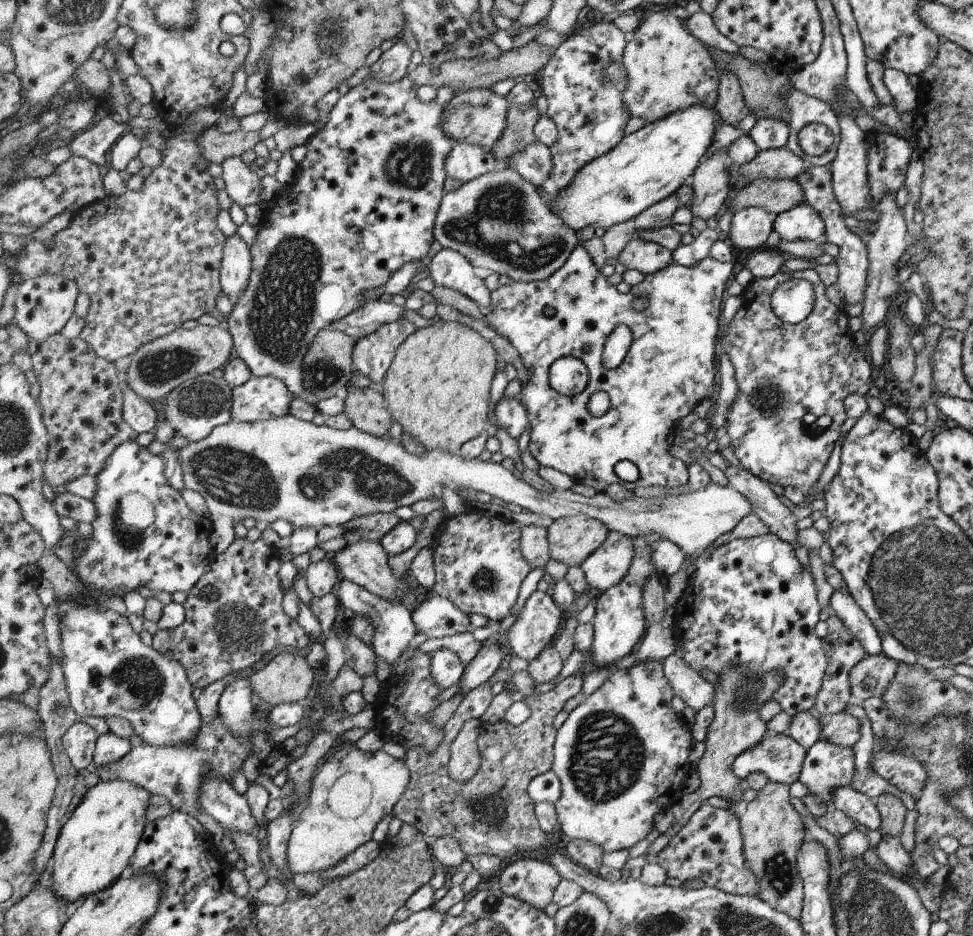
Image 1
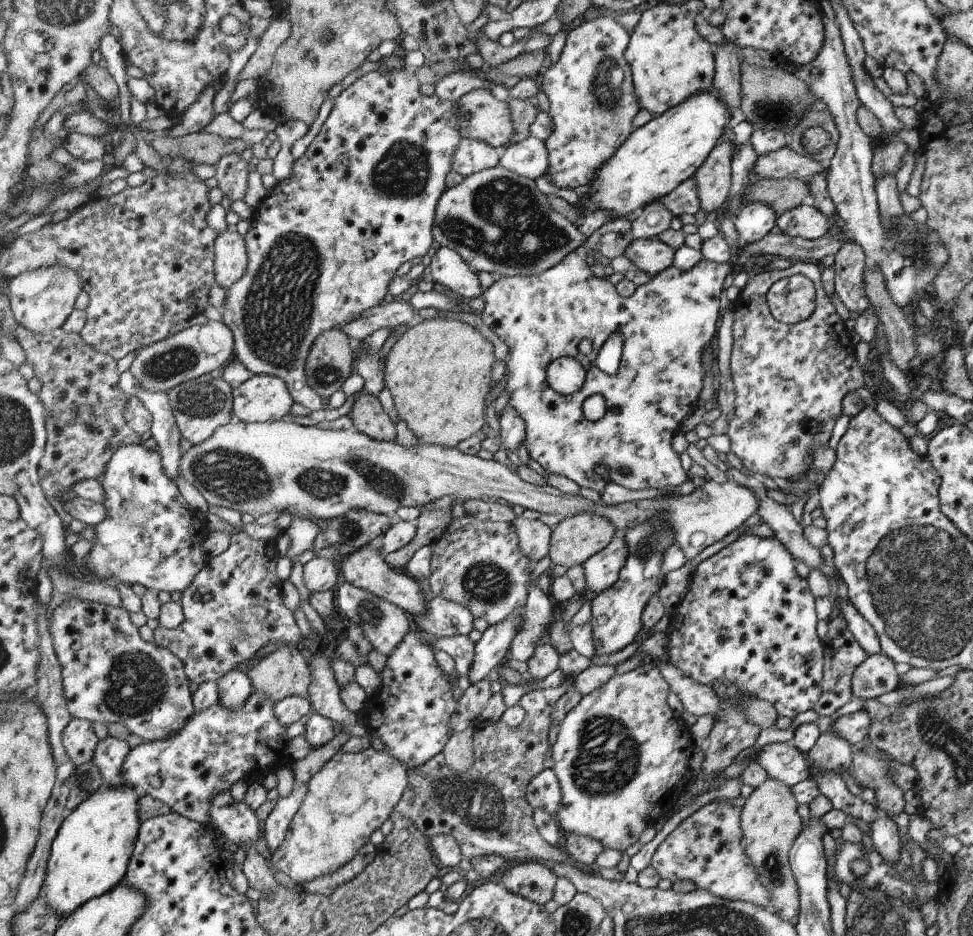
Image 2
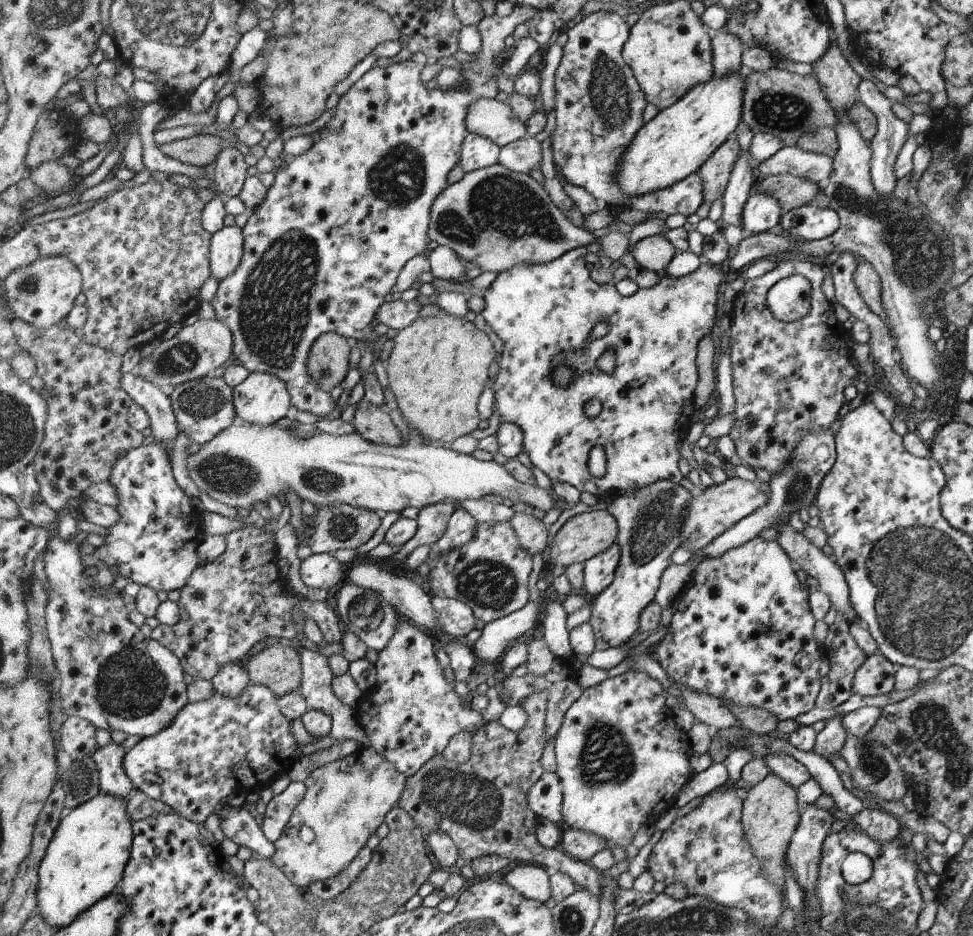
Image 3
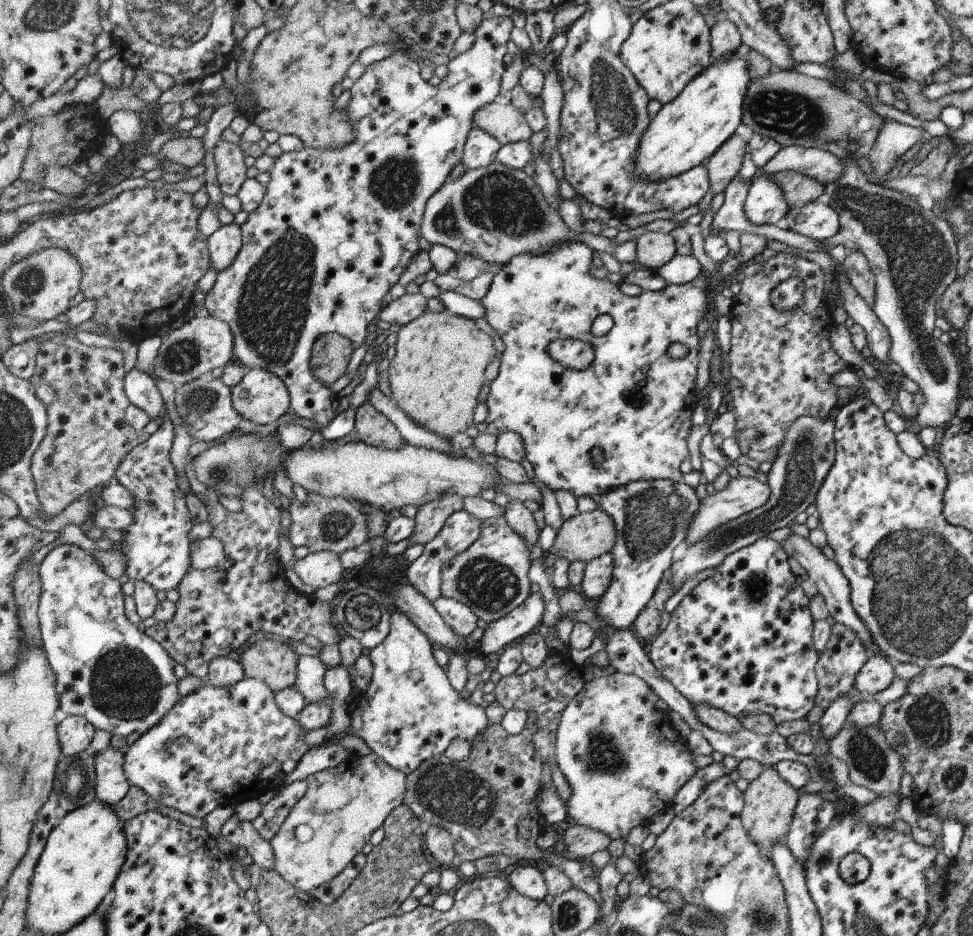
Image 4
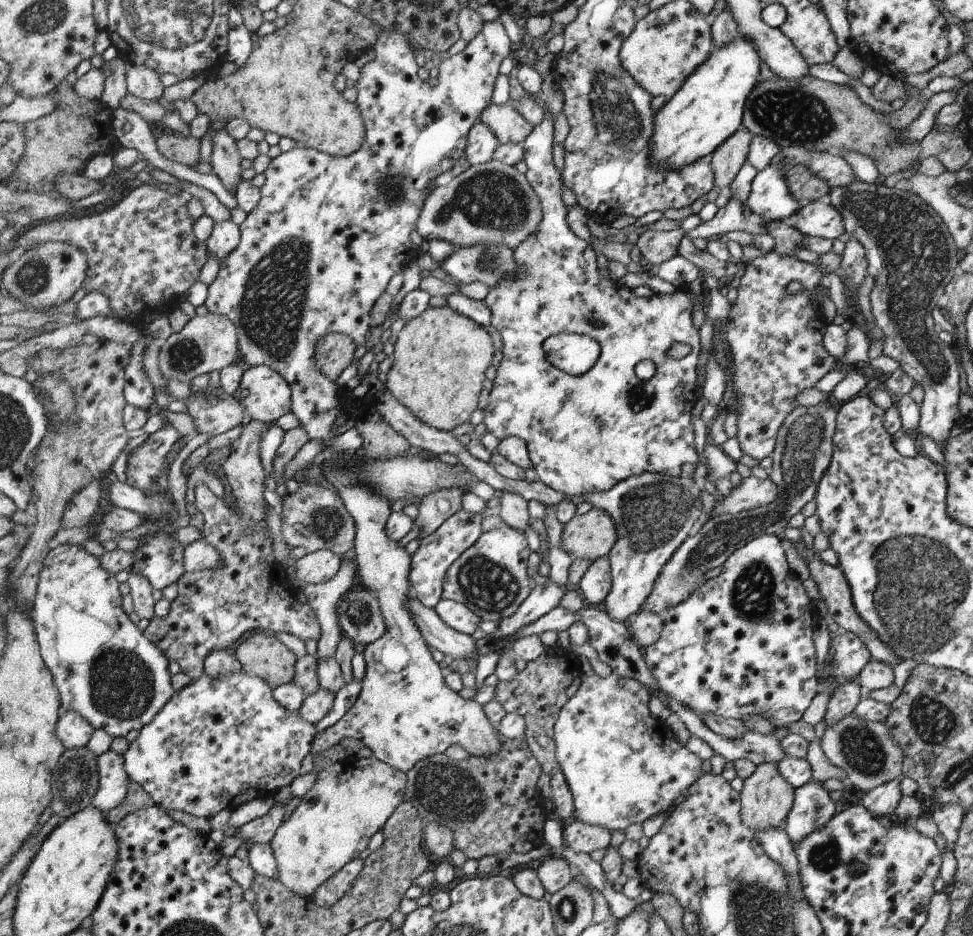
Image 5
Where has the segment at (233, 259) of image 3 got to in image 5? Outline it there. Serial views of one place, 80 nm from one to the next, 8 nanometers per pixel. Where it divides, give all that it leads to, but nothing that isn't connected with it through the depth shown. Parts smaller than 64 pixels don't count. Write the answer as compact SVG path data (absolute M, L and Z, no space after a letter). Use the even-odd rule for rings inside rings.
M232 219L217 222L205 243L209 245L211 254L222 262L241 243L240 226Z

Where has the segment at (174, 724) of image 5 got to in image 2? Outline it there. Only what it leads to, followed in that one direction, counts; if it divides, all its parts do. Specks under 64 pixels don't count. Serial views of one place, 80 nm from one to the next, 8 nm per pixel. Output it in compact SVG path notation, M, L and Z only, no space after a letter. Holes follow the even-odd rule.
M258 691L253 692L246 701L246 704L242 708L234 709L229 711L224 708L221 703L204 710L203 712L198 712L197 715L193 715L189 722L185 725L185 728L177 732L171 739L161 740L161 741L147 741L146 744L138 745L133 748L132 752L129 754L129 758L126 759L125 766L123 768L123 775L126 777L128 784L134 786L137 790L142 793L155 796L157 799L163 800L166 804L169 804L174 811L178 812L179 815L188 817L190 820L198 821L200 824L206 825L209 819L209 808L211 805L211 800L214 795L218 793L229 791L232 784L238 781L249 779L249 776L257 777L257 781L262 781L267 776L273 775L276 771L275 768L283 768L284 766L290 767L290 762L293 762L289 755L288 745L290 740L288 740L285 732L286 728L274 714L274 702L271 701L267 696L264 696Z

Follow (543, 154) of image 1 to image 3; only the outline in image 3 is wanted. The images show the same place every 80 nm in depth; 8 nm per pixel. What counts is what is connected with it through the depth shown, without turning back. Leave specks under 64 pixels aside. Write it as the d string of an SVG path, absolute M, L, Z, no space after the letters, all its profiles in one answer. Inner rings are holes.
M526 136L501 148L498 163L517 173L526 173L541 166L542 146L535 137Z

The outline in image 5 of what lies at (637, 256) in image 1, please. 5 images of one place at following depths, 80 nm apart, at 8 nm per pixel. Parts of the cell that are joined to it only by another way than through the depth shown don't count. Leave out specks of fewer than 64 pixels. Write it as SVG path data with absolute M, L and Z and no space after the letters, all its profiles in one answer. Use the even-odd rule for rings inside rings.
M681 228L671 231L648 230L643 232L636 244L640 250L641 263L654 270L659 264L670 260L678 254L683 236L684 230Z

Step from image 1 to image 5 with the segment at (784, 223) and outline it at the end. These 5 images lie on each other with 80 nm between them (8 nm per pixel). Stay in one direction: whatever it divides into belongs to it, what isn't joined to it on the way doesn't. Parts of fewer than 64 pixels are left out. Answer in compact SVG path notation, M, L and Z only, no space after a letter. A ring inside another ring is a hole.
M825 199L804 205L784 222L800 230L804 237L810 235L834 240L846 232L843 215Z

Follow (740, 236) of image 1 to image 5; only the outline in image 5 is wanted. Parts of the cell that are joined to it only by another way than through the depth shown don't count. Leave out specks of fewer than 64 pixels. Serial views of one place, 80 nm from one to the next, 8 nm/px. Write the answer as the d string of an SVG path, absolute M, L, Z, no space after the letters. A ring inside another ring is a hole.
M772 162L758 171L751 184L751 191L744 203L756 220L766 224L784 221L798 211L798 201L792 196L784 176L784 167Z

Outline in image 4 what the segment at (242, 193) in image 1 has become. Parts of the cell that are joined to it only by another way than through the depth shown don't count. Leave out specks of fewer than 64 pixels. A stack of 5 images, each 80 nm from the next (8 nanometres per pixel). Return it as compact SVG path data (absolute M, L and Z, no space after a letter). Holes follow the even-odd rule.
M220 141L214 148L217 180L224 195L237 195L247 179L243 150L236 144Z

